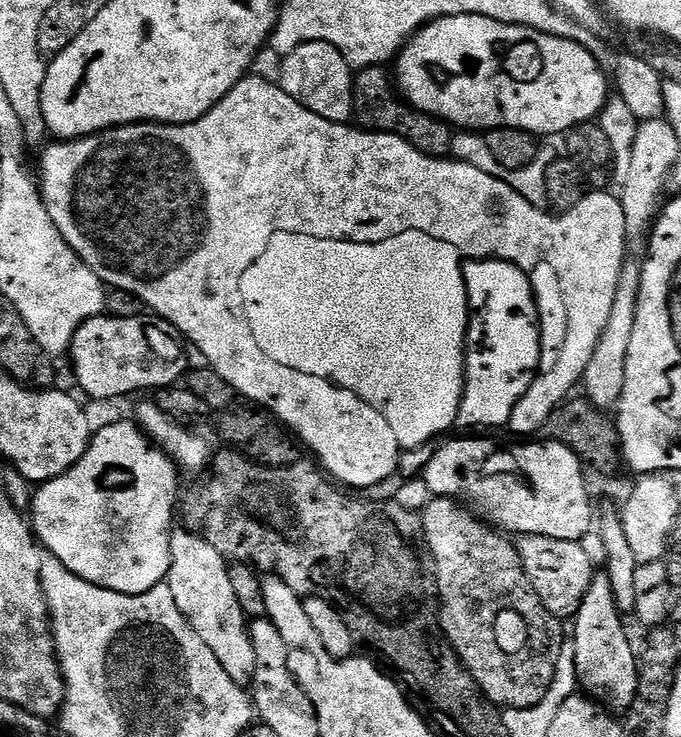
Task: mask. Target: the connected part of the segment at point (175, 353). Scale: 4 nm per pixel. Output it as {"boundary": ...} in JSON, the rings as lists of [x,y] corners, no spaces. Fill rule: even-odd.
{"boundary":[[[101,314],[78,326],[70,357],[76,367],[76,380],[86,395],[96,400],[116,400],[147,388],[171,388],[180,375],[180,379],[185,375],[185,345],[163,323],[148,319],[147,315],[118,318]]]}

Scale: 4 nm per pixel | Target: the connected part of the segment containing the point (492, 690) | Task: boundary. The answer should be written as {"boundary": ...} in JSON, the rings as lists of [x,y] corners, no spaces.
{"boundary":[[[436,498],[431,502],[432,509],[426,515],[424,542],[427,555],[434,565],[443,639],[456,651],[464,669],[490,703],[505,709],[529,708],[542,702],[542,694],[546,694],[554,678],[560,657],[561,621],[551,616],[542,606],[538,594],[534,594],[534,586],[530,586],[526,578],[515,543],[507,535],[501,534],[475,514],[460,516],[466,512],[463,503],[451,498]]]}

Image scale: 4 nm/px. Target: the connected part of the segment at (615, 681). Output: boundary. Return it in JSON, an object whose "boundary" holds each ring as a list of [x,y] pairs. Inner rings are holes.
{"boundary":[[[593,575],[592,585],[586,590],[575,614],[576,629],[570,636],[570,643],[574,646],[577,685],[597,704],[613,714],[627,712],[638,690],[638,652],[635,647],[632,649],[632,644],[628,641],[628,632],[620,620],[623,620],[622,613],[616,609],[607,575]]]}

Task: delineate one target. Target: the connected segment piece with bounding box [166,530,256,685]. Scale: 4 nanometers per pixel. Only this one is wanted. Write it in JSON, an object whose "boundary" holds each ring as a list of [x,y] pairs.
{"boundary":[[[187,530],[173,531],[170,554],[172,565],[166,583],[170,594],[174,594],[174,602],[178,602],[178,610],[182,610],[198,638],[214,650],[214,658],[218,658],[226,674],[230,674],[230,678],[239,684],[247,685],[256,669],[256,659],[252,638],[246,627],[246,615],[239,606],[238,594],[230,586],[229,561],[218,554],[210,542]]]}

